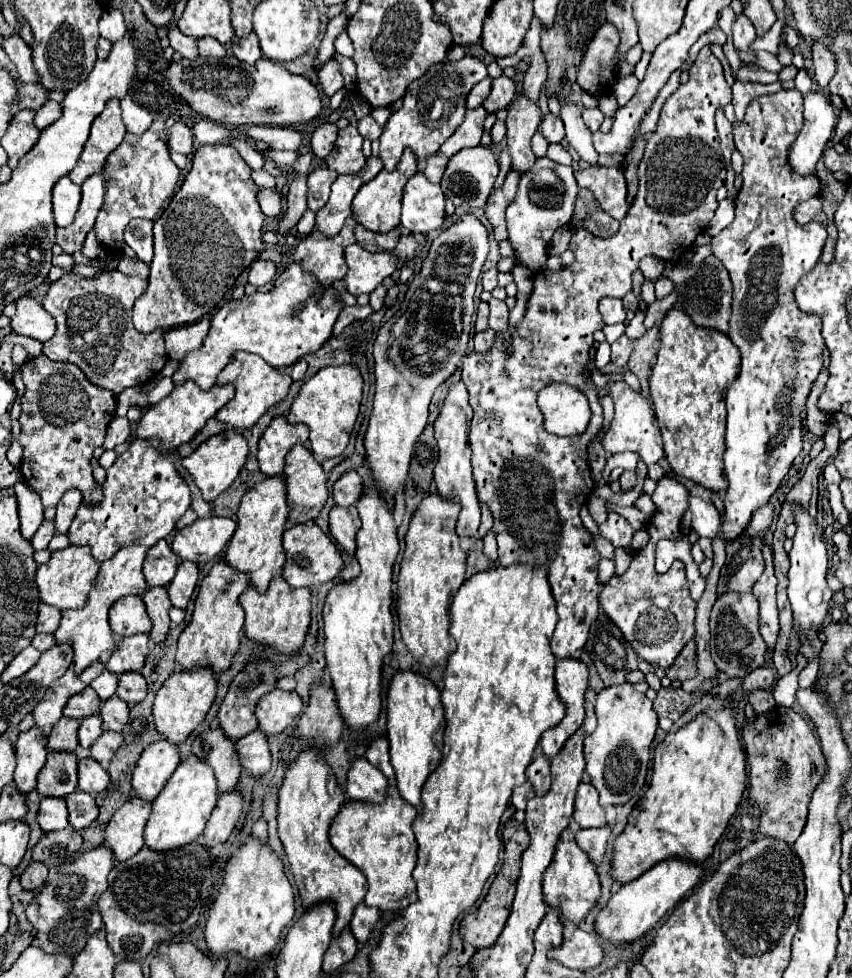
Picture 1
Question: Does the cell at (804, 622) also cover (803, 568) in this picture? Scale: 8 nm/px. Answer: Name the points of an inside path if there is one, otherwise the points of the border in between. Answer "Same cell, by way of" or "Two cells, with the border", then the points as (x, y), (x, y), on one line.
Same cell, by way of (798, 595)

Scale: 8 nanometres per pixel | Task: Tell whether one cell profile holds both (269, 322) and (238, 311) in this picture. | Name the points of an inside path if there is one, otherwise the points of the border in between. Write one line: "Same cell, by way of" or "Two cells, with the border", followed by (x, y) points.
Same cell, by way of (241, 309)

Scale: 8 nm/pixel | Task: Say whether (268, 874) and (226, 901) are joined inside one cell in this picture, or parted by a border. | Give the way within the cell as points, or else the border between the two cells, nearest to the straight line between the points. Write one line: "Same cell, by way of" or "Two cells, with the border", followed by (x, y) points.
Same cell, by way of (246, 890)

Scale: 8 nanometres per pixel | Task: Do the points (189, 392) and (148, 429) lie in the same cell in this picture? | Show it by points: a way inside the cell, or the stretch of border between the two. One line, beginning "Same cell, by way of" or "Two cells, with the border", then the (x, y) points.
Same cell, by way of (173, 415)

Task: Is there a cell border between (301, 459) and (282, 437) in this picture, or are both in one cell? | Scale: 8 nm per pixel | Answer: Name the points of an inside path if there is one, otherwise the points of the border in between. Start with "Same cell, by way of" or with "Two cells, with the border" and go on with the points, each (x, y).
Two cells, with the border (281, 476), (281, 472), (284, 470), (285, 458), (286, 455), (289, 453), (289, 450), (292, 449), (294, 445), (297, 444), (308, 445)

